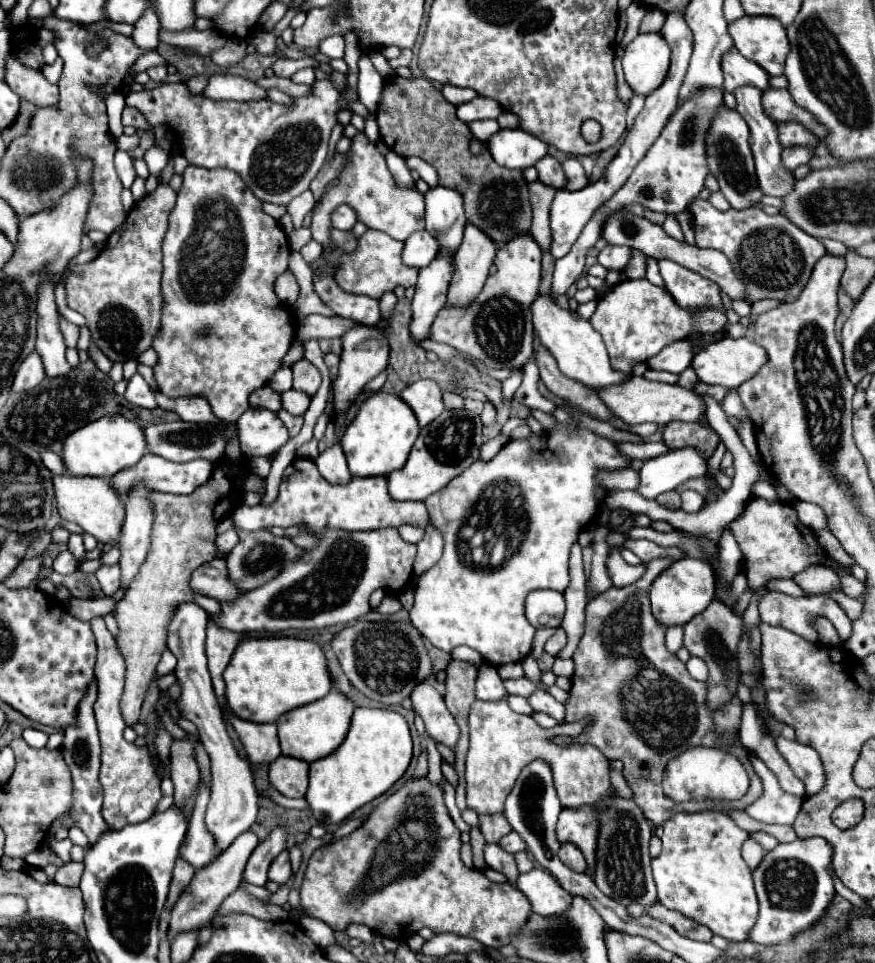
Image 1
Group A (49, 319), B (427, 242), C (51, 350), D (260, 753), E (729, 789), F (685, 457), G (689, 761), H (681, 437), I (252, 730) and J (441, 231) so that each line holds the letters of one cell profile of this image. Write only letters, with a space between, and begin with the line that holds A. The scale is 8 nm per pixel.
A C
B
D I
E G
F
H
J

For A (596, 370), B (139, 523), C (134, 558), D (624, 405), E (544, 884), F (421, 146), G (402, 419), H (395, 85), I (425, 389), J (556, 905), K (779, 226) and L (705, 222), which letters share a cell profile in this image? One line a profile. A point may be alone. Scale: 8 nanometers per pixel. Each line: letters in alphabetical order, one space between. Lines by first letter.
A
B C
D
E J
F H
G
I
K L

